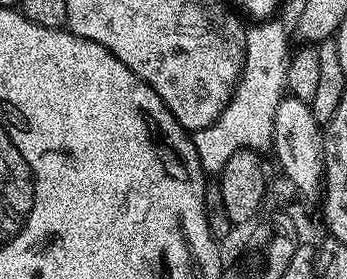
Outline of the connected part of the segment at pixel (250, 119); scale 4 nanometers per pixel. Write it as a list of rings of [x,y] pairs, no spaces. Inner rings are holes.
[[[265,19],[248,30],[241,77],[226,109],[210,126],[196,130],[191,140],[206,174],[220,174],[222,167],[240,149],[265,151],[273,139],[273,124],[281,98],[286,96],[285,66],[291,56],[289,33],[278,19]]]

